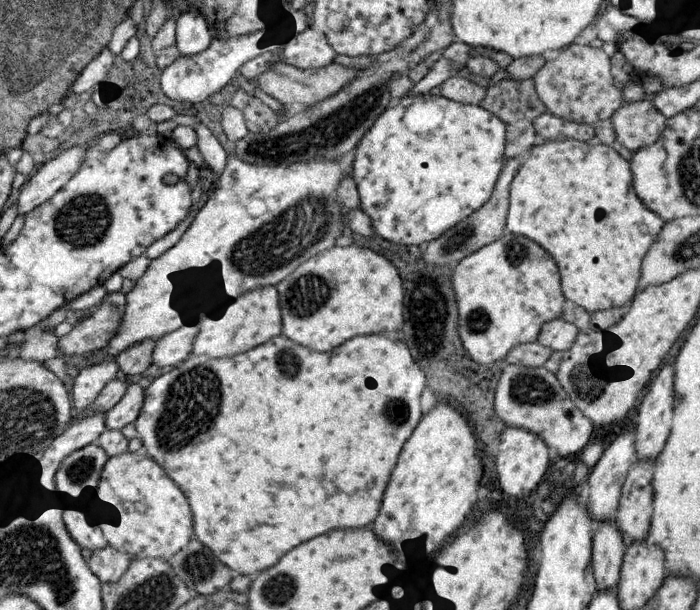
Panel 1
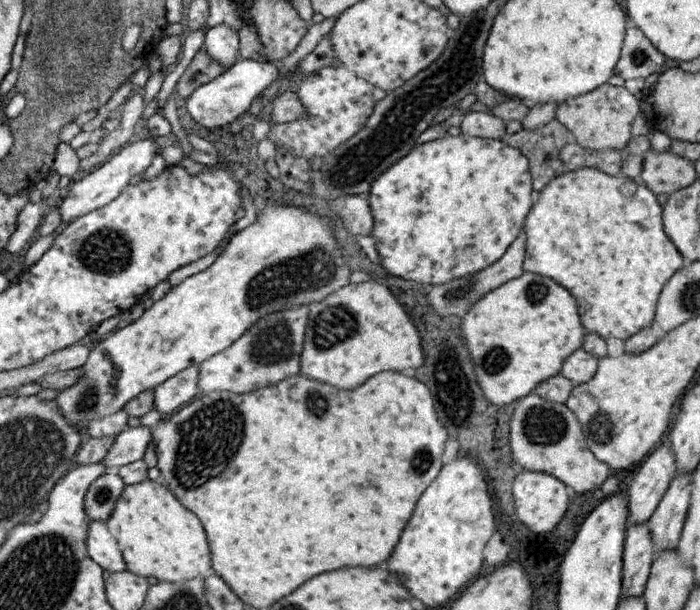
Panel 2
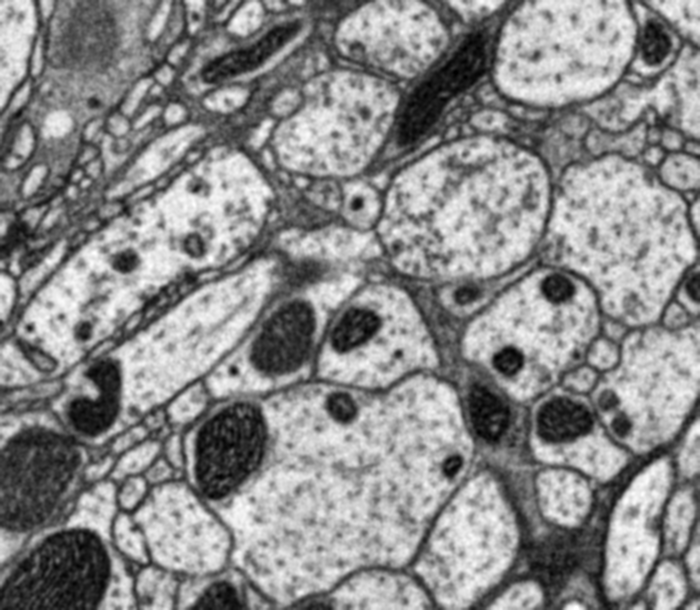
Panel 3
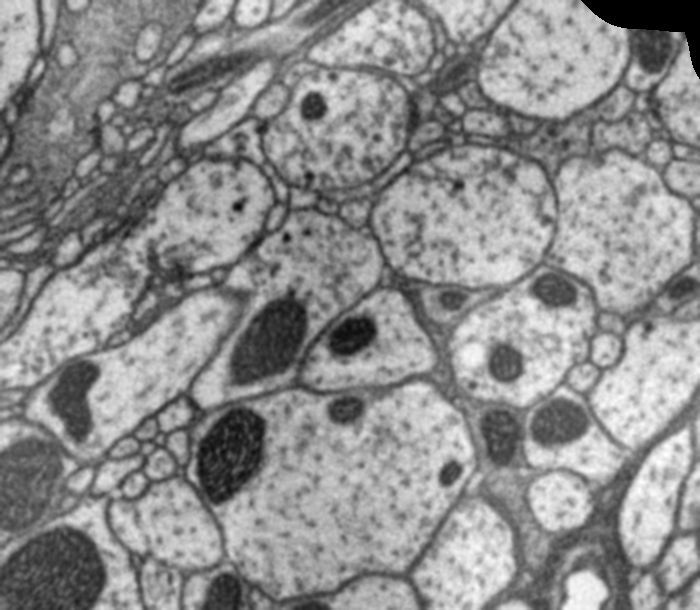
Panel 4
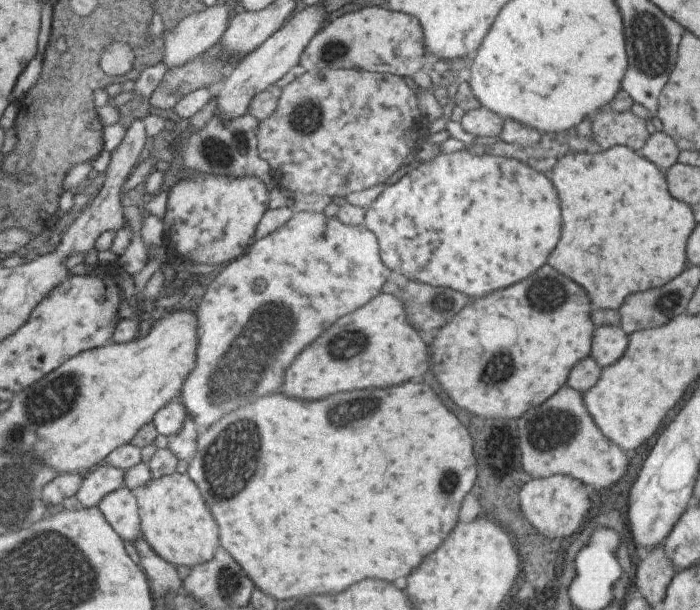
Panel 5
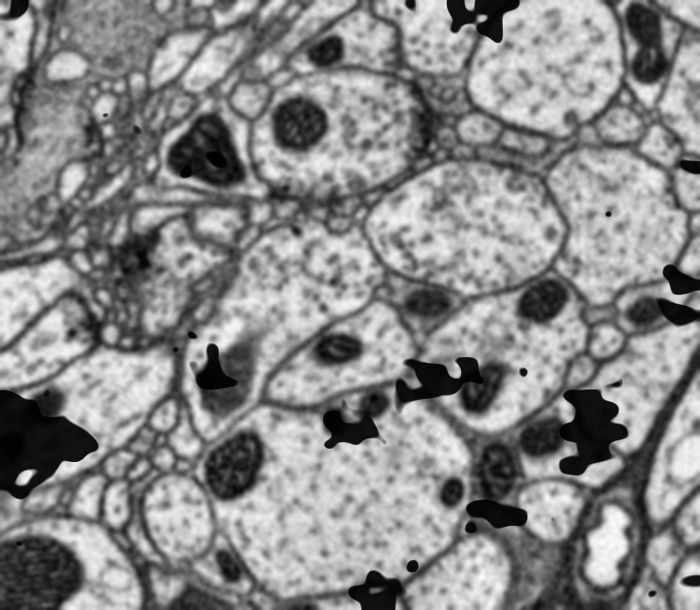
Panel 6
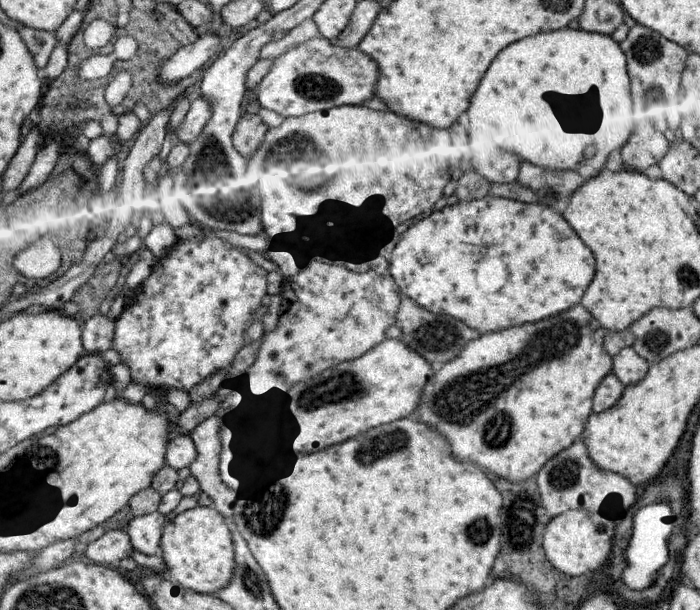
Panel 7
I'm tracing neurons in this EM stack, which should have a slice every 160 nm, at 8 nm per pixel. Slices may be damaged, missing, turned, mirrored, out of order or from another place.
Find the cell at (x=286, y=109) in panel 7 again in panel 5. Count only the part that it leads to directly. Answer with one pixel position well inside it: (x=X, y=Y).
(x=378, y=39)

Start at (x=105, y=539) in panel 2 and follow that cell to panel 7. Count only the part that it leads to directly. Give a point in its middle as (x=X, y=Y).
(x=143, y=532)

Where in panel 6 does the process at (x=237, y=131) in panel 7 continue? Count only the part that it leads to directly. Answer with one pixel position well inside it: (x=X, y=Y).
(x=249, y=99)

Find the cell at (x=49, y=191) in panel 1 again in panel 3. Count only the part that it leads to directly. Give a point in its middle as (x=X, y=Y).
(x=164, y=151)

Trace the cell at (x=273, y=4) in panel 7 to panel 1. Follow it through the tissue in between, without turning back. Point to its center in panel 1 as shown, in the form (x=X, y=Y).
(x=193, y=35)

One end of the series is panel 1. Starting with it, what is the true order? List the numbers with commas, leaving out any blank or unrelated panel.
1, 2, 3, 4, 5, 6, 7

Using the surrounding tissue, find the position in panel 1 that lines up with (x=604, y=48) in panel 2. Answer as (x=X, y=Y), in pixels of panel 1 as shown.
(x=578, y=12)

